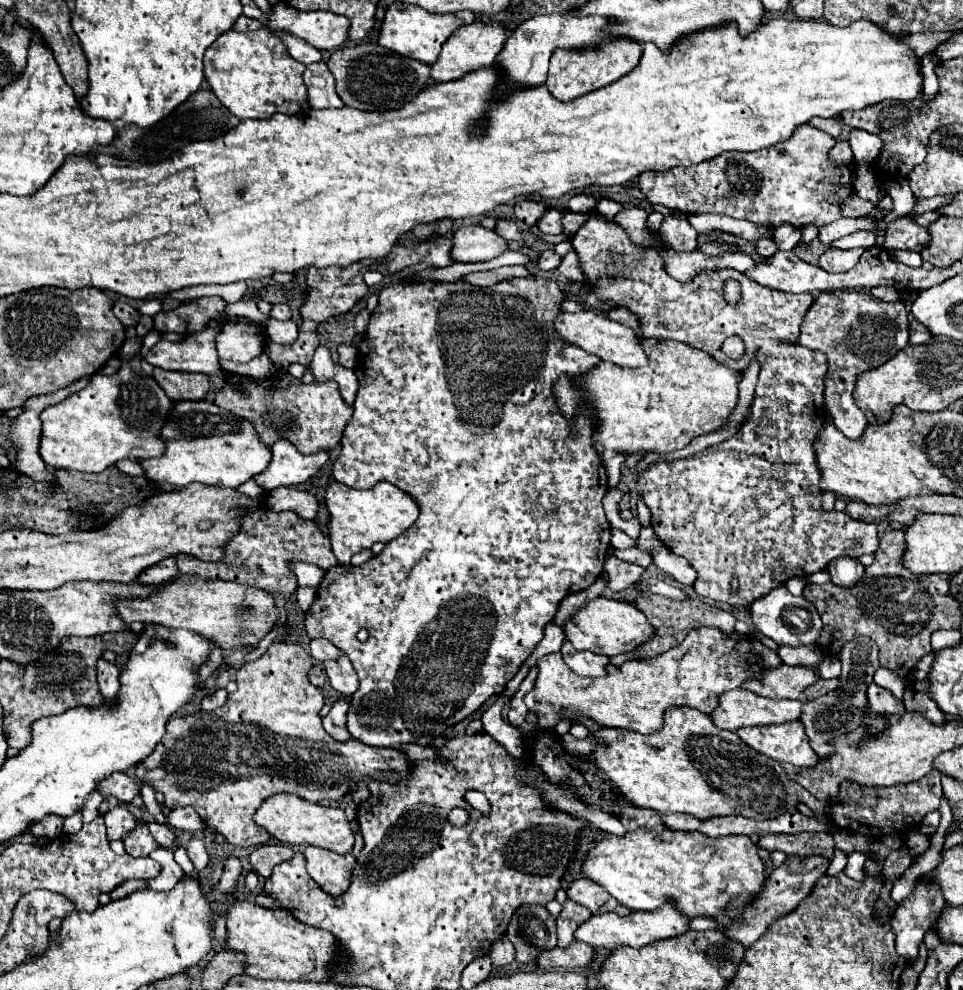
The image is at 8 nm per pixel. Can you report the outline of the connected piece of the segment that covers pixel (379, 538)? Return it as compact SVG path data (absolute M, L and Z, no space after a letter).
M333 482L327 488L325 504L331 512L329 540L339 564L349 564L351 556L371 548L375 542L391 542L403 534L419 516L419 504L409 494L389 482L379 482L369 490L355 490L341 482Z

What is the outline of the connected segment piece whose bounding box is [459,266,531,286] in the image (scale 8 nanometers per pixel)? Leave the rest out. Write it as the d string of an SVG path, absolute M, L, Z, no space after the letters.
M503 266L503 268L495 268L495 270L487 270L487 272L467 274L467 276L461 276L459 280L469 282L473 286L493 286L497 282L517 278L517 276L531 276L531 274L527 272L525 266Z

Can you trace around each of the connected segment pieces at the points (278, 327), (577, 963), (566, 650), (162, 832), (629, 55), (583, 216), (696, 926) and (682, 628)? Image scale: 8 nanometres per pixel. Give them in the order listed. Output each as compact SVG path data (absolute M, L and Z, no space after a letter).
M267 320L267 333L272 342L291 344L297 338L297 324L293 320L287 320L287 322Z
M573 942L567 948L553 948L539 954L537 964L541 968L583 968L595 958L595 950L585 942Z
M563 642L561 646L561 654L563 654L563 662L579 676L601 676L607 674L607 666L609 666L609 658L593 654L593 652L579 652L571 646L571 642Z
M149 822L149 830L153 834L153 838L161 844L161 846L169 846L175 840L175 834L167 828L167 826L159 826L157 822Z
M613 42L613 46L605 46L605 50L597 50L597 54L565 54L565 50L557 50L557 54L553 54L551 58L549 78L545 86L557 100L569 102L629 74L639 64L641 54L643 54L643 46L633 46L633 42Z
M567 212L567 214L563 214L563 232L565 232L565 234L573 234L573 232L577 232L587 220L589 220L588 213Z
M692 918L689 921L689 929L690 930L696 930L696 931L701 931L701 930L708 930L711 928L719 928L719 925L715 920L711 920L709 918Z
M641 592L635 600L635 606L647 616L649 624L655 628L655 634L653 638L645 644L645 646L639 646L637 650L633 652L625 652L625 654L619 654L619 656L613 656L611 658L611 664L613 666L623 666L625 662L629 660L645 660L645 658L655 658L675 646L679 646L685 636L689 634L689 630L693 628L701 628L701 626L713 626L713 628L719 628L723 632L733 632L735 630L735 618L733 614L721 610L721 608L715 608L711 604L707 604L705 600L671 600L671 598L665 598L665 596L657 596L657 594L651 594L651 592Z

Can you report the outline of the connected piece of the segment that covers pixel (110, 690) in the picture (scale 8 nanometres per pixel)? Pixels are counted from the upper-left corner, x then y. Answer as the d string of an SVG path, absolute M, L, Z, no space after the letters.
M99 660L97 662L97 680L99 680L101 694L105 698L105 704L115 704L115 698L117 698L119 686L121 686L117 666L113 666L105 660Z

